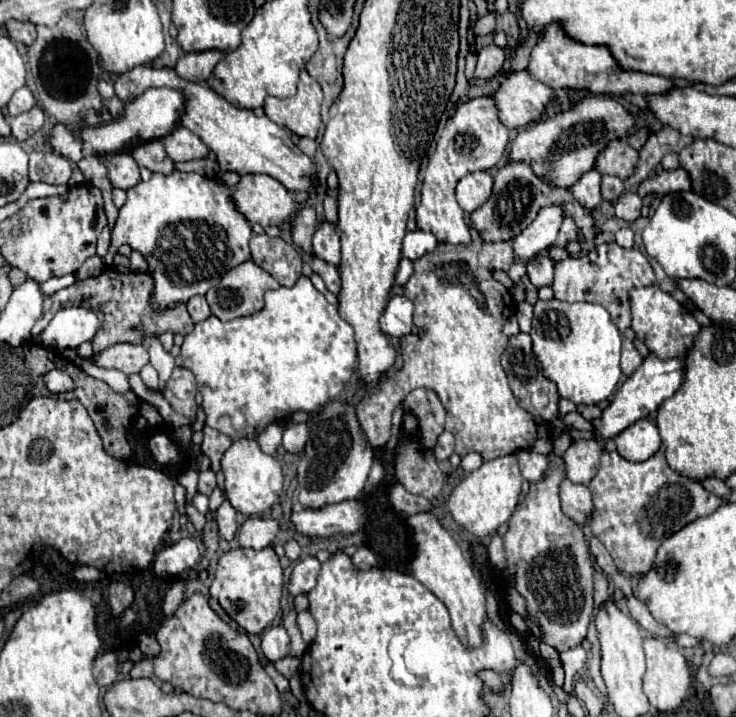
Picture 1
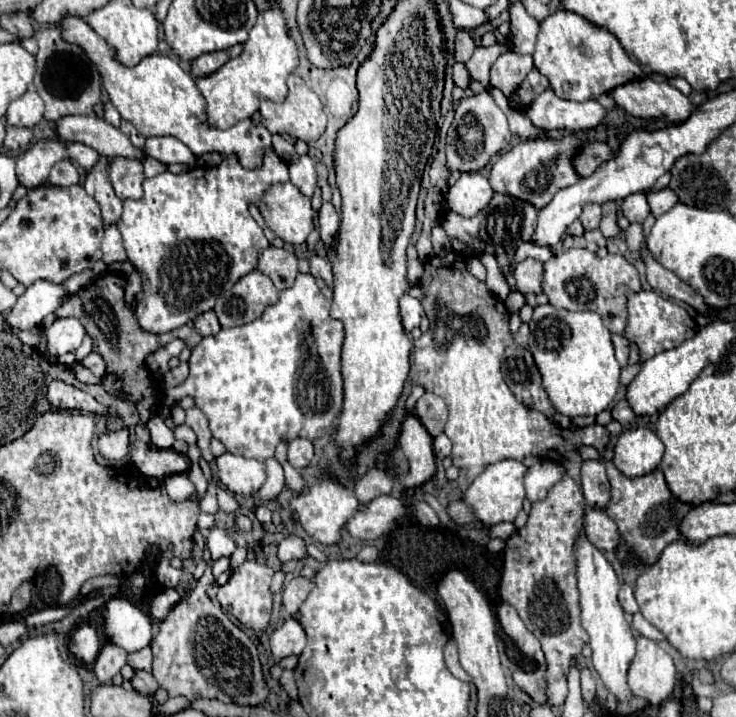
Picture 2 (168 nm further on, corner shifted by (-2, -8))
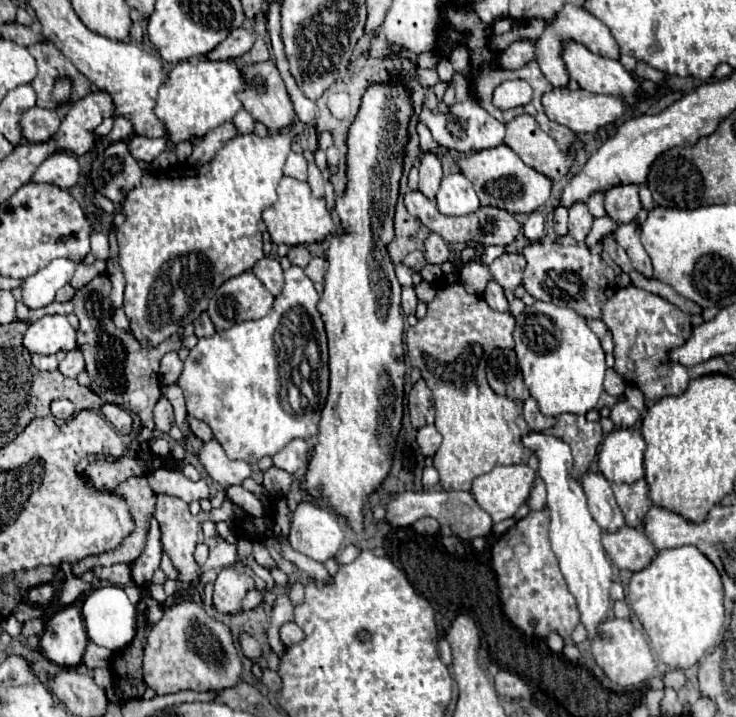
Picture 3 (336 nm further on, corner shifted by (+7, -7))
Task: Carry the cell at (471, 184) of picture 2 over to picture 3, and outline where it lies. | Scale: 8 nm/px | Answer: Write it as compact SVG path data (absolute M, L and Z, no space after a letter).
M460 172L442 178L436 192L436 204L438 210L446 216L466 216L476 212L480 206L472 184Z

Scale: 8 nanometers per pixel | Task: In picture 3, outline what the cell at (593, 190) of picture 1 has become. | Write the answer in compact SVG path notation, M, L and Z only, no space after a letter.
M574 202L574 204L568 208L568 212L570 212L570 218L568 218L568 234L570 234L574 240L582 242L582 240L586 238L586 234L590 232L594 218L592 218L592 214L588 212L588 206L586 206L584 202Z

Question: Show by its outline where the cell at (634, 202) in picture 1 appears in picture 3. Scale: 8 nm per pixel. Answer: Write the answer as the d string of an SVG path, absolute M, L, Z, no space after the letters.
M618 184L604 192L604 208L606 216L618 224L626 224L636 220L640 212L640 198L638 198L638 184Z

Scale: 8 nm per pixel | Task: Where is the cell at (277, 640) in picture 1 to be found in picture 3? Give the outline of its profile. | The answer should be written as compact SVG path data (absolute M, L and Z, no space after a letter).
M288 622L280 628L280 638L282 638L284 646L292 646L292 644L298 644L304 640L304 632L296 622Z

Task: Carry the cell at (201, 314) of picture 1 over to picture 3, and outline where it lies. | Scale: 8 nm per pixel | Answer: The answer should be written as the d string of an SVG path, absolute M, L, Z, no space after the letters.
M206 314L200 320L196 320L194 326L196 326L196 336L198 338L206 338L206 336L212 336L216 332L214 326L212 326L212 322L210 322L210 318Z

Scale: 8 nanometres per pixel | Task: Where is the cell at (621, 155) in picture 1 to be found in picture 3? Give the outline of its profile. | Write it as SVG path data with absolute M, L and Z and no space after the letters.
M528 114L516 116L516 120L506 124L504 144L510 146L522 158L524 164L554 182L566 176L574 160L574 156L570 152L564 154Z

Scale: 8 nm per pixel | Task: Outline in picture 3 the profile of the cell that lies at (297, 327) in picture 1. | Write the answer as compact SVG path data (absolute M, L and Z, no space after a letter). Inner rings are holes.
M290 266L284 270L286 292L282 292L270 310L260 320L248 320L228 330L216 332L212 338L200 338L184 360L184 372L178 380L184 390L188 416L206 422L214 438L224 446L226 454L234 460L254 462L264 456L274 456L288 442L296 438L312 438L318 432L320 412L328 396L328 344L322 318L316 318L316 302L320 300L314 284L306 278L304 270ZM292 382L298 390L298 402L290 402L286 384Z

